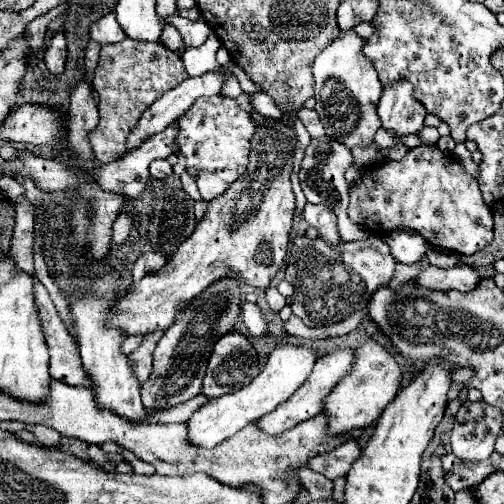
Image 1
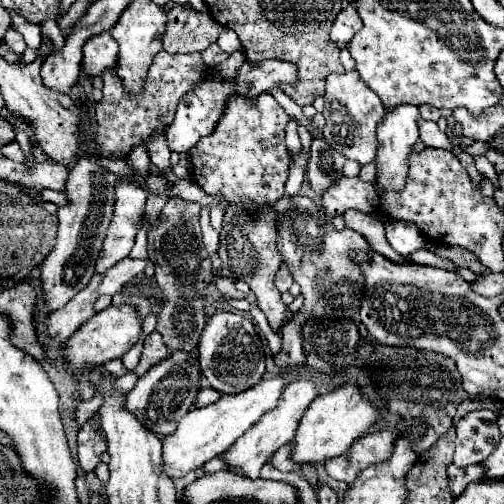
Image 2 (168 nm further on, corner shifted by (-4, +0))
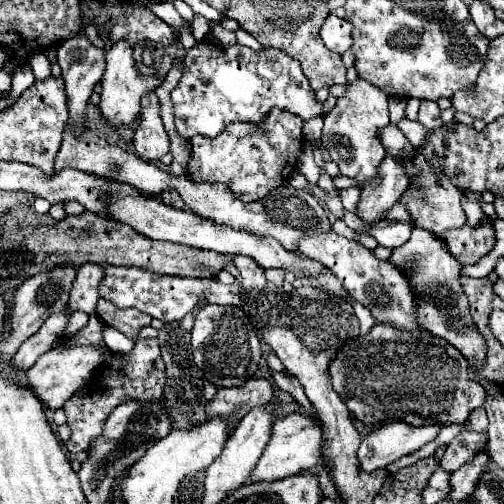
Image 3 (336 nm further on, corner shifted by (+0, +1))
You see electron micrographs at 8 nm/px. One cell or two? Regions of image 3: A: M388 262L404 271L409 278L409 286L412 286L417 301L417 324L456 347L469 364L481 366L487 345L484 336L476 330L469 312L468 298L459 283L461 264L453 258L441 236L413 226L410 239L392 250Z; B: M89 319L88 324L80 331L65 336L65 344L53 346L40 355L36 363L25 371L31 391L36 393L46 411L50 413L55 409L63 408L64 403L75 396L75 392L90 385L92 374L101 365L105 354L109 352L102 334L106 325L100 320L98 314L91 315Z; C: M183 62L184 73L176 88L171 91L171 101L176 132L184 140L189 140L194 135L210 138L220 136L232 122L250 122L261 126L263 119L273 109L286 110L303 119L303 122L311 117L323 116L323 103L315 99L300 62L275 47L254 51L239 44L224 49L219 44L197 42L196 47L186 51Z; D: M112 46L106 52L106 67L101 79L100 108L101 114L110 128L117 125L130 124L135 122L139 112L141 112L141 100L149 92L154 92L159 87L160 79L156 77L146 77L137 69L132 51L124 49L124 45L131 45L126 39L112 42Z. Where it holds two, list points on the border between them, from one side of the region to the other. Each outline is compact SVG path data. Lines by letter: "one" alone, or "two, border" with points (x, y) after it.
A: one
B: one
C: one
D: one

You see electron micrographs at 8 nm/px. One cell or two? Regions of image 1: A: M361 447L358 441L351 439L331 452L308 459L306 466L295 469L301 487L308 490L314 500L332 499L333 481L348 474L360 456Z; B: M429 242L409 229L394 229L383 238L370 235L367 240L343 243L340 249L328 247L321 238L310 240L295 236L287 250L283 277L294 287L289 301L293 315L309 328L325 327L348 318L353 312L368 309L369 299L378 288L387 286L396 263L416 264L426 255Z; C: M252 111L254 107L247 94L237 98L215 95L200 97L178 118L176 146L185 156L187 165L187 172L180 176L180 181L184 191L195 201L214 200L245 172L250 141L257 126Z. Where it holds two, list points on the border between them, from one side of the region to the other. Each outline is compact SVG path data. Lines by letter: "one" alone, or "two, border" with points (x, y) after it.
A: two, border (306, 466), (325, 475), (332, 481)
B: two, border (384, 238), (391, 255), (397, 261)
C: two, border (187, 170), (187, 173), (195, 182), (201, 198)

